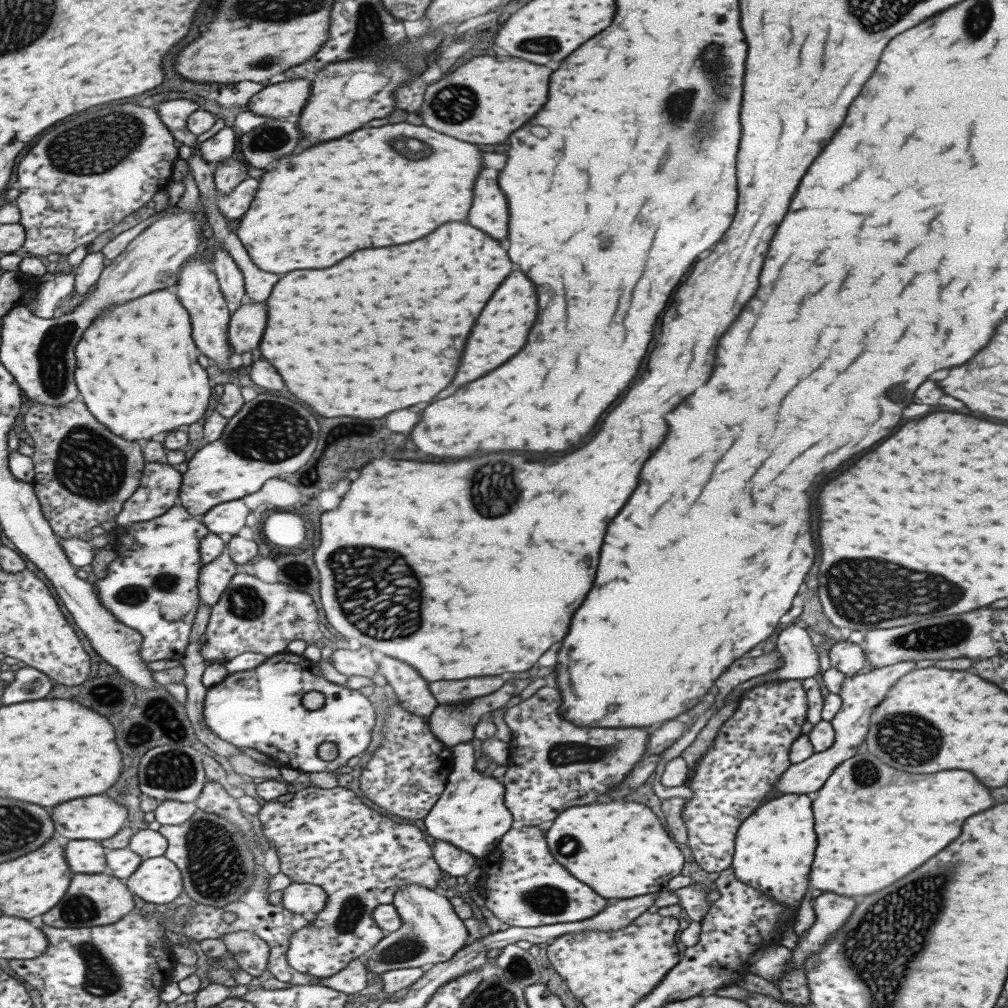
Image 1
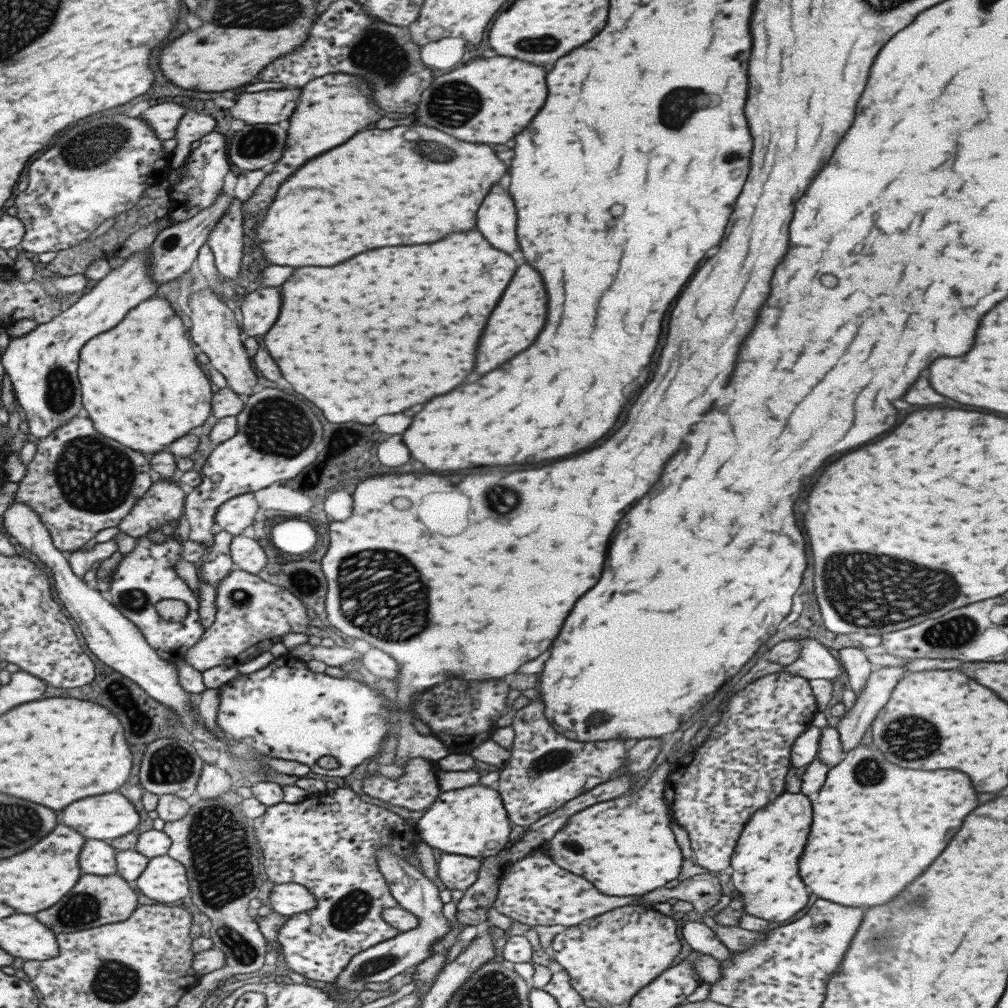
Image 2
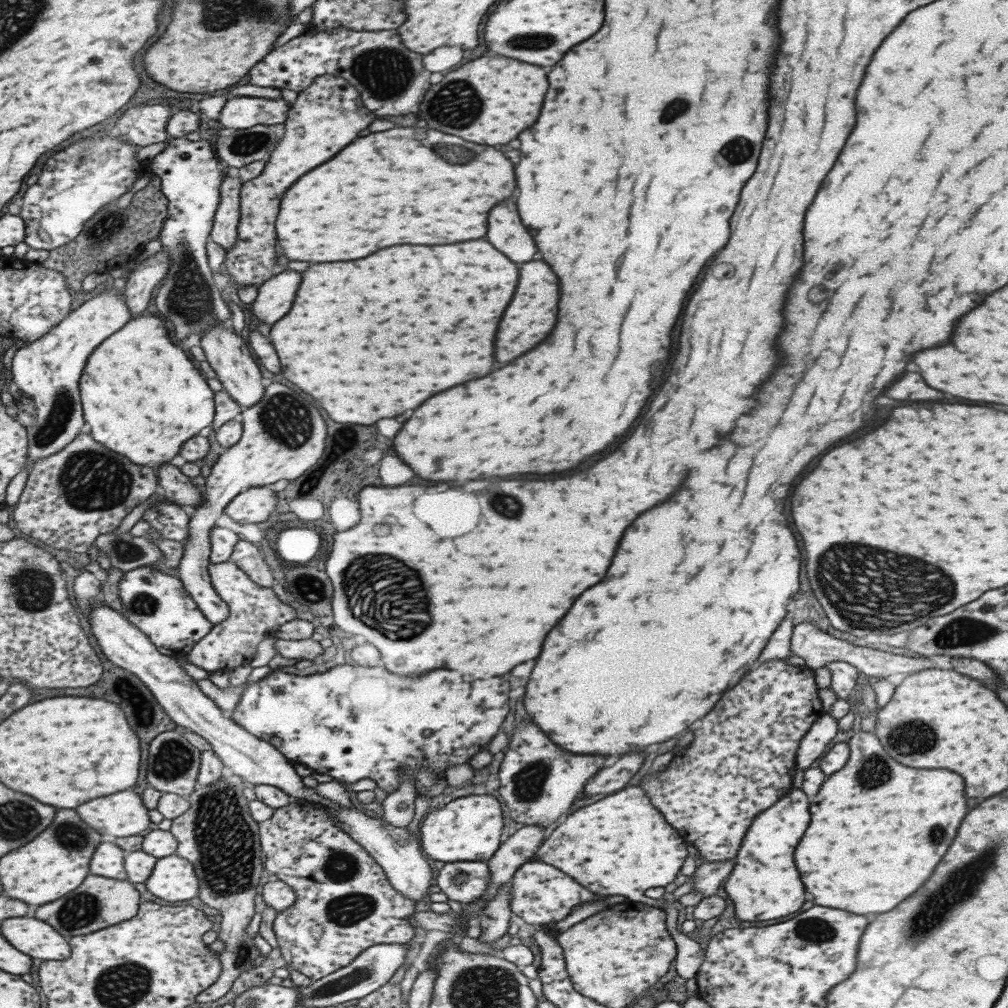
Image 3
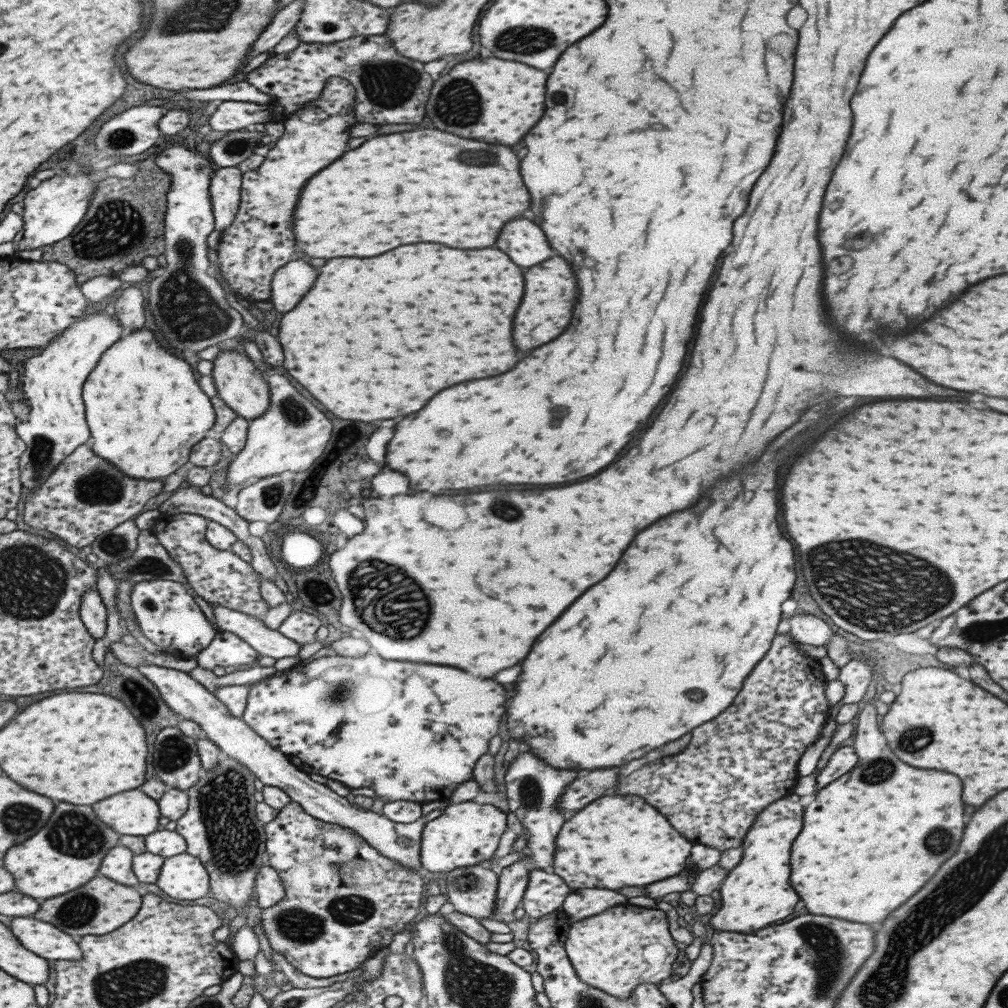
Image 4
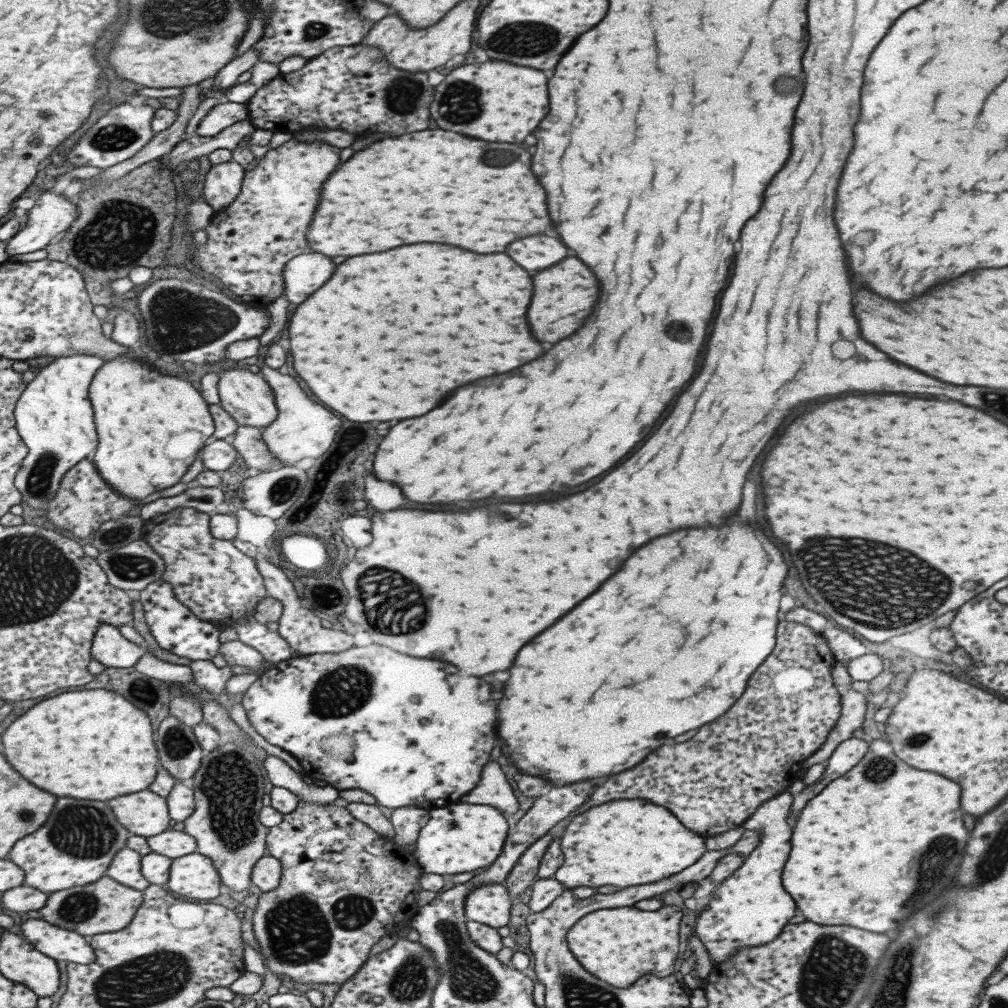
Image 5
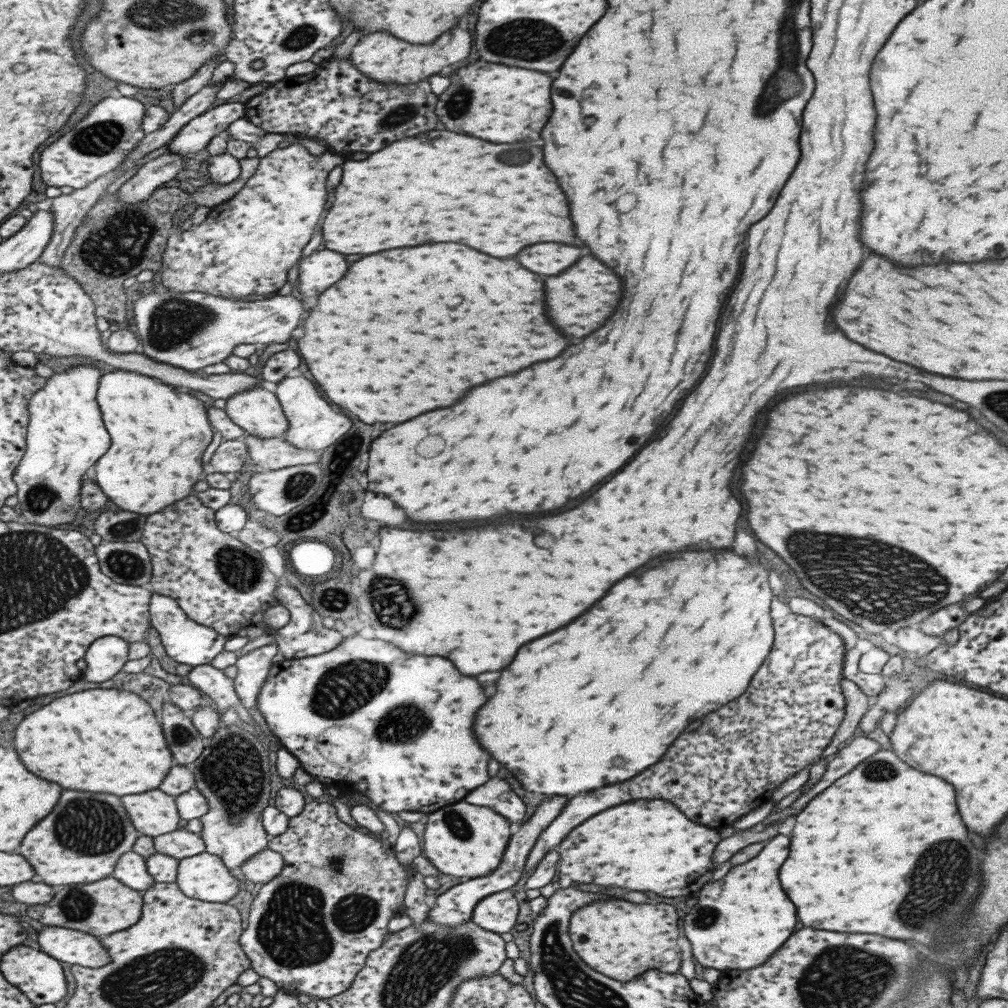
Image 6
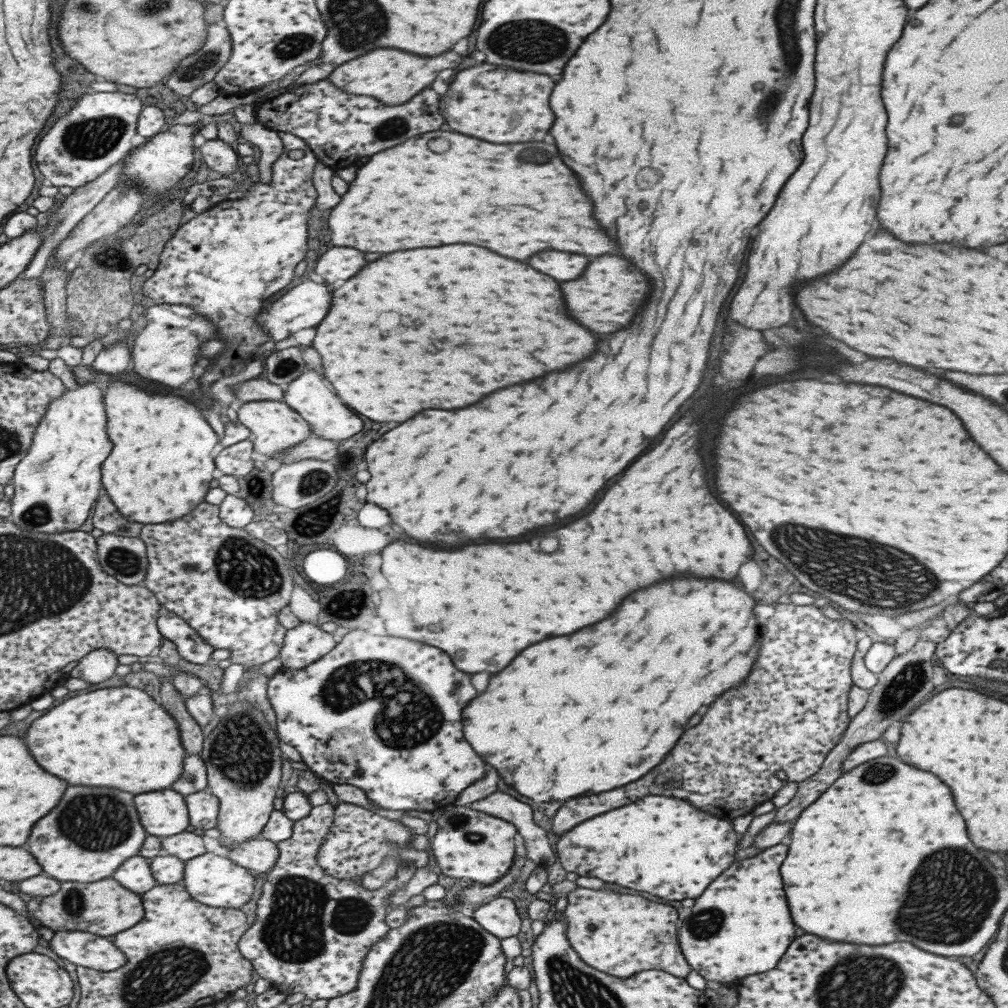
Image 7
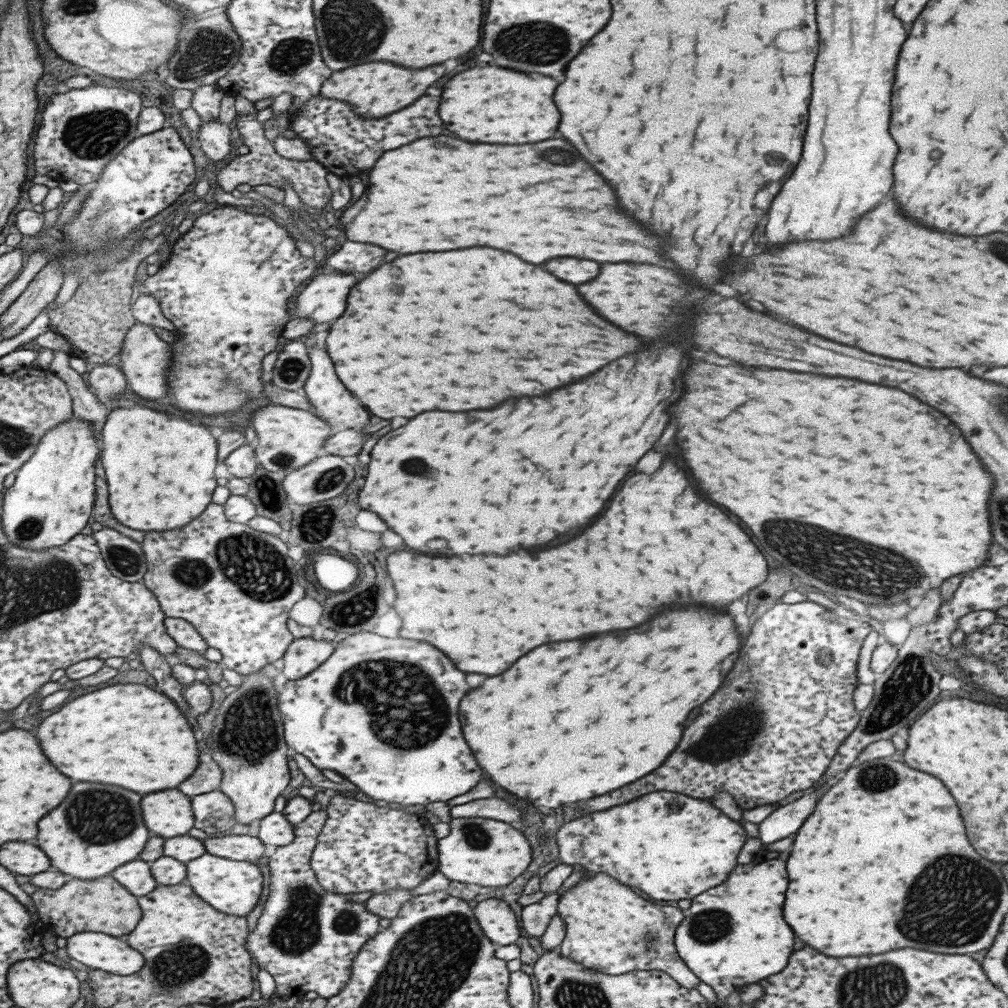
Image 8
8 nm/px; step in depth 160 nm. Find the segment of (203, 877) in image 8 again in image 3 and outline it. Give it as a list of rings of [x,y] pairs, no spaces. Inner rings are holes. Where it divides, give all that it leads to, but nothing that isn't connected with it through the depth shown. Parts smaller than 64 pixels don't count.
[[[175,854],[156,859],[144,885],[153,896],[167,902],[195,898],[198,891],[192,864]]]

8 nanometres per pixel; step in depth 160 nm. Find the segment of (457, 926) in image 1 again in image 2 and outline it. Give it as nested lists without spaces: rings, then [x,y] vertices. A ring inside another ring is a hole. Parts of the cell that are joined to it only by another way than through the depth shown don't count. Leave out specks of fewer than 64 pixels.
[[[378,848],[376,861],[379,872],[384,876],[390,895],[396,900],[400,908],[416,916],[415,926],[405,932],[398,932],[389,940],[366,948],[363,952],[350,958],[349,964],[337,975],[337,978],[329,984],[335,985],[340,991],[351,992],[353,988],[360,988],[356,984],[365,982],[386,982],[395,974],[407,971],[409,966],[427,960],[432,955],[432,948],[440,938],[444,938],[450,931],[450,923],[445,916],[441,915],[441,900],[439,891],[433,881],[427,879],[417,865],[409,864],[404,858]]]

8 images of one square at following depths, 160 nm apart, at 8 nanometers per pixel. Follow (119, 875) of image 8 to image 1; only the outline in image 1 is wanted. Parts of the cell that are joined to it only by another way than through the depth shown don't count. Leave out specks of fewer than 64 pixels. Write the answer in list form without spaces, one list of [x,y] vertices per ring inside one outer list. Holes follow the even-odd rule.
[[[69,840],[63,846],[63,856],[71,872],[97,874],[106,872],[106,850],[95,840]]]

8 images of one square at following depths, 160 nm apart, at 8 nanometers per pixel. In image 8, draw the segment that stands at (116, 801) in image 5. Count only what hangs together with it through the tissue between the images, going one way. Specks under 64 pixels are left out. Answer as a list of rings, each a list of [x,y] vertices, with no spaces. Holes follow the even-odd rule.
[[[179,790],[153,792],[141,798],[141,814],[150,836],[173,838],[194,827],[190,800]]]

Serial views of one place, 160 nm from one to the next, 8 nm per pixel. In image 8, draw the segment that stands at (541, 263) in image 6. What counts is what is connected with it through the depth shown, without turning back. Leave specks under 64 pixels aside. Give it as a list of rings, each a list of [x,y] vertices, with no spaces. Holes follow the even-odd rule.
[[[555,258],[555,260],[547,260],[543,264],[543,268],[547,272],[551,272],[553,276],[557,276],[563,282],[571,282],[571,284],[583,284],[589,282],[593,276],[597,276],[599,264],[591,262],[591,260],[575,260],[575,258]]]

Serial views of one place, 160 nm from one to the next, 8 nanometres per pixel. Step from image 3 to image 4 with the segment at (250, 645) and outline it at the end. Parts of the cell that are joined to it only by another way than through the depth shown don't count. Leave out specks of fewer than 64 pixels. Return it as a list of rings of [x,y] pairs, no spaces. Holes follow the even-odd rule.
[[[179,512],[175,516],[160,513],[155,524],[155,538],[158,544],[177,562],[185,575],[188,593],[205,600],[208,604],[220,604],[225,608],[262,619],[268,604],[261,598],[259,575],[250,564],[239,559],[231,550],[219,551],[205,541],[207,519],[189,512]],[[218,630],[211,642],[195,657],[199,667],[212,670],[223,667],[227,670],[234,666],[255,662],[258,655],[244,640],[233,633]]]

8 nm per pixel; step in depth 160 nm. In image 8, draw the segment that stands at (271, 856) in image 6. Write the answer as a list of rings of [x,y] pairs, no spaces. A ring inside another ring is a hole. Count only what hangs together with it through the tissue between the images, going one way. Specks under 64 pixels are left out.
[[[226,833],[220,836],[207,836],[202,843],[207,853],[229,860],[255,863],[265,852],[265,845],[257,837],[249,835]]]

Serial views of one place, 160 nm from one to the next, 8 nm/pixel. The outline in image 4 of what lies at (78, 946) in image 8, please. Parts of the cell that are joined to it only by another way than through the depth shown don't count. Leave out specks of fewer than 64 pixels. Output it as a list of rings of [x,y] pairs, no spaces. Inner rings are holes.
[[[32,916],[13,917],[8,928],[29,952],[45,960],[72,961],[81,958],[81,949],[76,938],[57,930],[45,921]]]

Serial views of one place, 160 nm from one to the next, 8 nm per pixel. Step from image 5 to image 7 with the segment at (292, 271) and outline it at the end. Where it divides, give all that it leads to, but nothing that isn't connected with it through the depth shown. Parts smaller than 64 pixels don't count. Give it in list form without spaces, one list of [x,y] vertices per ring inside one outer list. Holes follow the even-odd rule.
[[[329,248],[321,252],[313,268],[314,274],[321,276],[325,284],[333,284],[337,280],[349,280],[363,268],[363,254],[353,248]]]

